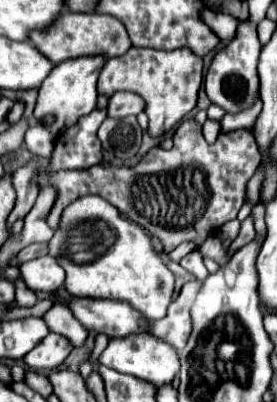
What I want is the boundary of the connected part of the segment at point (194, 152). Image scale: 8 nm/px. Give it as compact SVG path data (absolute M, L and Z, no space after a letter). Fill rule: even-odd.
M183 119L173 135L173 147L169 151L153 147L133 167L95 165L87 171L55 173L51 179L41 175L39 187L51 181L59 189L55 207L47 217L53 229L59 229L61 213L69 203L85 195L99 195L115 205L121 215L157 237L165 253L171 253L183 241L195 241L199 249L209 235L237 217L245 201L247 181L253 177L259 163L261 153L249 129L221 133L217 141L209 145L201 135L201 125L195 119Z

